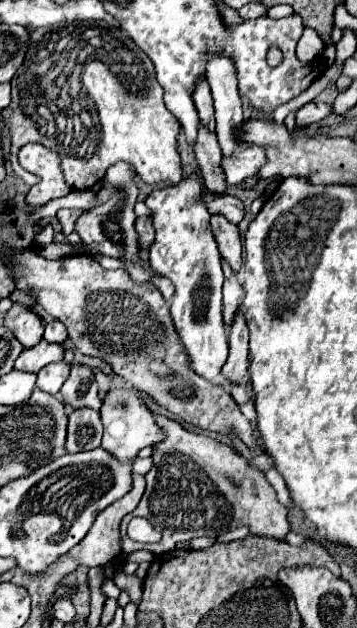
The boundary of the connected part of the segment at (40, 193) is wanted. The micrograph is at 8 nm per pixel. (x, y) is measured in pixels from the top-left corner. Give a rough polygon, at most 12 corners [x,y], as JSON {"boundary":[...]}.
{"boundary":[[31,143],[19,163],[41,181],[27,193],[31,207],[71,193],[61,175],[59,157]]}

